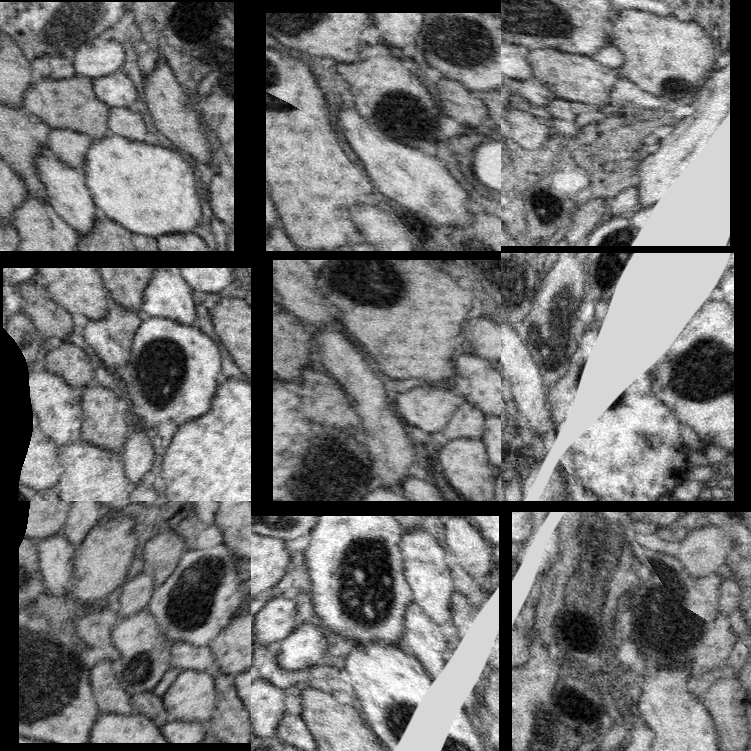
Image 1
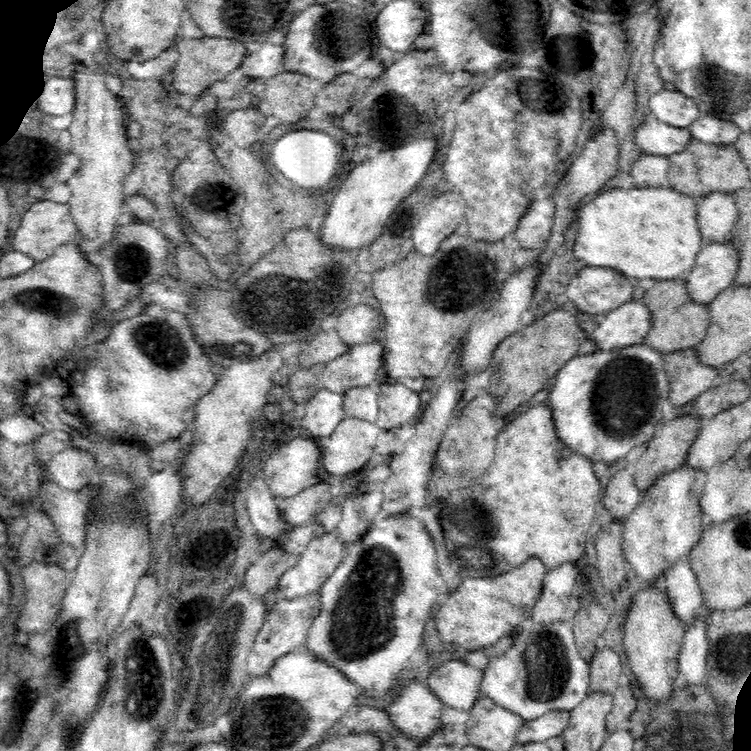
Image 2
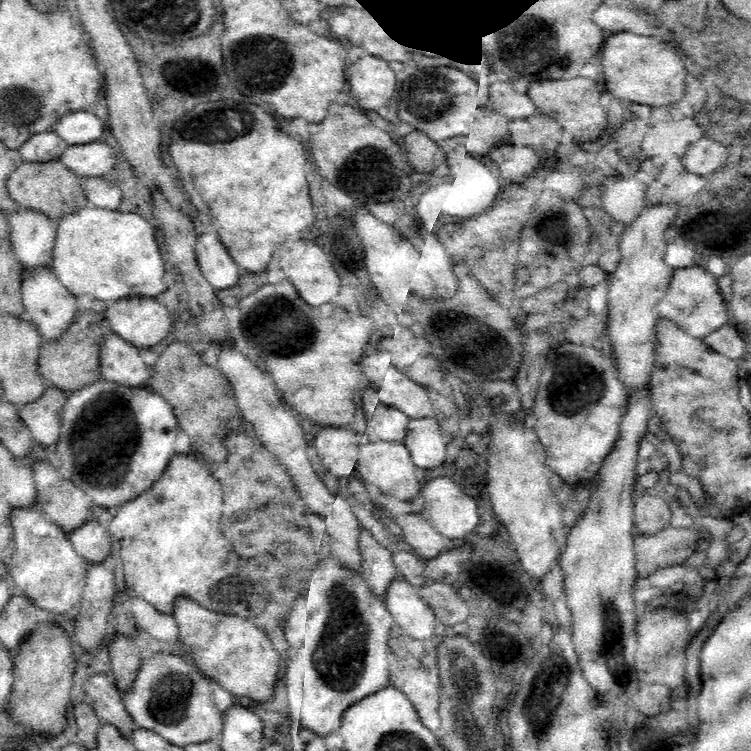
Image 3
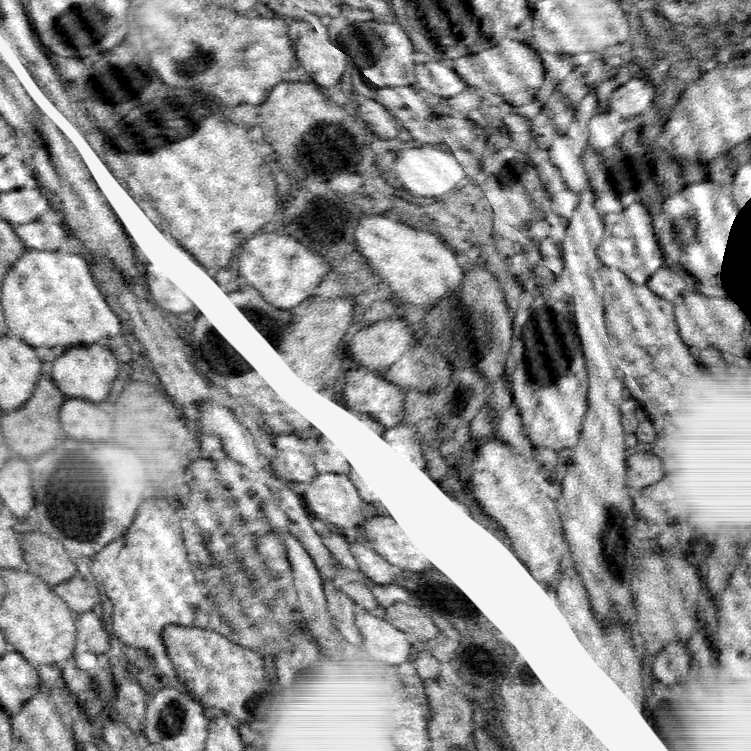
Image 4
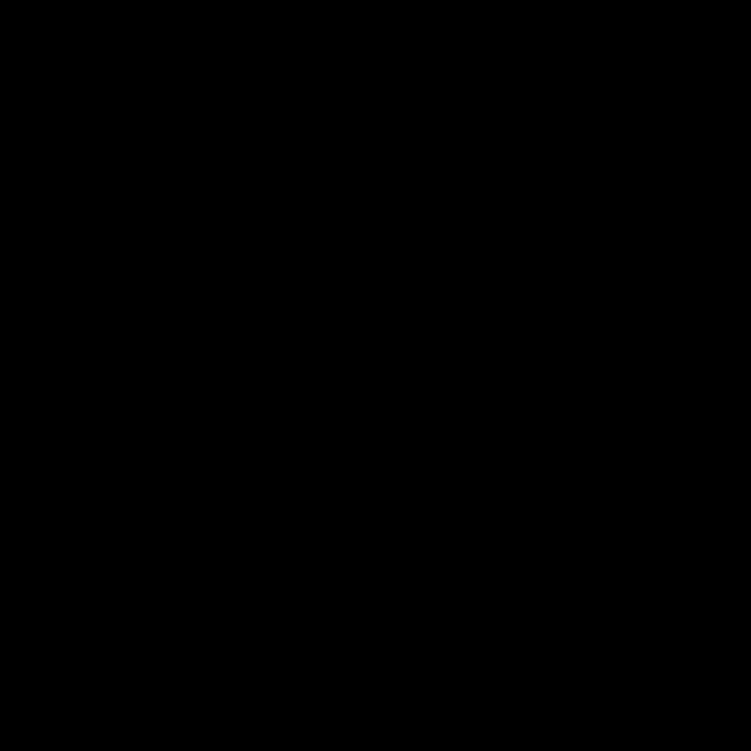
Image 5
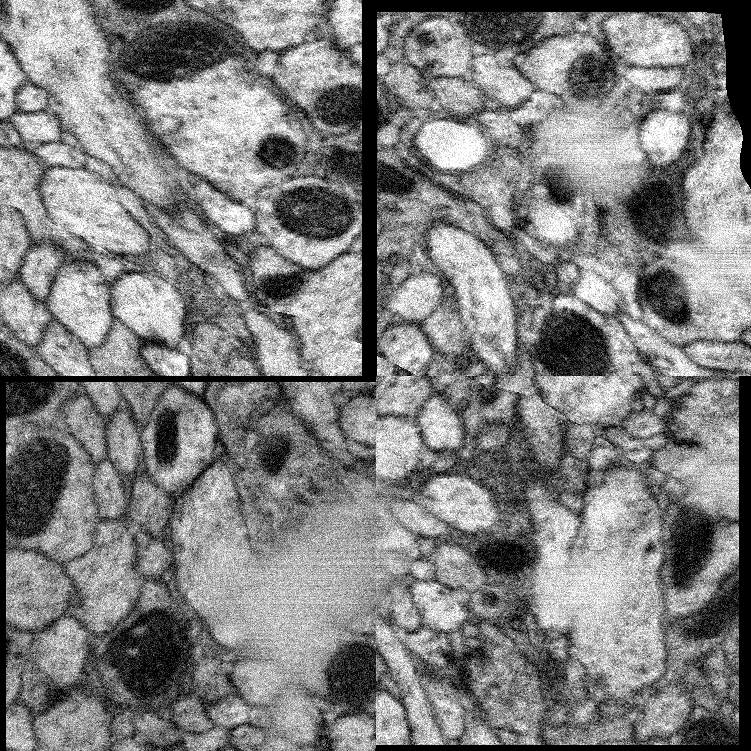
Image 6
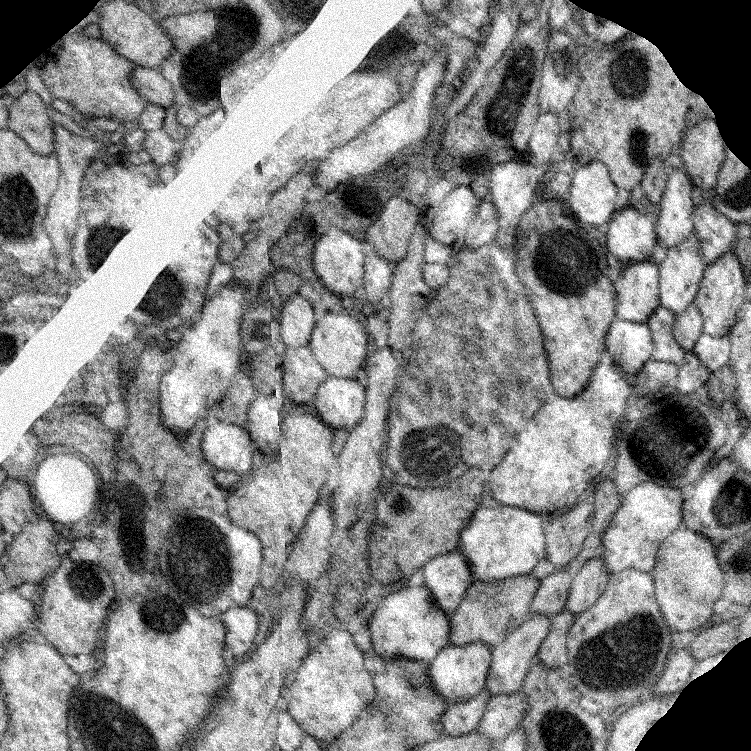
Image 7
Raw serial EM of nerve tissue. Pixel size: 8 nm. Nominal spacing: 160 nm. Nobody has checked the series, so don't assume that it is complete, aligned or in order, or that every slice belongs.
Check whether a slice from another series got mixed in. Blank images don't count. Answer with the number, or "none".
none

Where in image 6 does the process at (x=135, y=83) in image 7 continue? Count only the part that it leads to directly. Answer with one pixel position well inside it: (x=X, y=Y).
(x=676, y=460)

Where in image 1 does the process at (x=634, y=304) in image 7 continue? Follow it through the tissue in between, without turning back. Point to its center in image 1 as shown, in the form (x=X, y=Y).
(x=276, y=619)

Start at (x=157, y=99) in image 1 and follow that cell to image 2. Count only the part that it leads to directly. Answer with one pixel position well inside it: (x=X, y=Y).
(x=601, y=157)

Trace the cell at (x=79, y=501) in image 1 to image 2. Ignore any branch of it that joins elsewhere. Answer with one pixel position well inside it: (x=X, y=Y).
(x=681, y=588)

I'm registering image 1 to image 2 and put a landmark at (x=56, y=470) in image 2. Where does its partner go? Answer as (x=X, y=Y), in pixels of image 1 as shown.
(x=720, y=549)

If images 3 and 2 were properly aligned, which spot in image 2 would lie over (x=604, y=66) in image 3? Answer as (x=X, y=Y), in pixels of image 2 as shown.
(x=172, y=22)

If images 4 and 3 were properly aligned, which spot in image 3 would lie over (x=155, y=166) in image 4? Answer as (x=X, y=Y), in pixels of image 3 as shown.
(x=213, y=155)

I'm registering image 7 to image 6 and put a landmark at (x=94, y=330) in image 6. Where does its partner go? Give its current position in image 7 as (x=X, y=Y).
(x=458, y=668)

